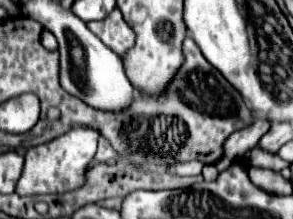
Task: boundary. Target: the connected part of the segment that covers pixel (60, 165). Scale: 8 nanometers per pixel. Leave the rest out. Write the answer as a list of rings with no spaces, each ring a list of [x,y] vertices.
[[[74,128],[48,144],[28,148],[26,156],[24,156],[26,158],[24,170],[22,170],[22,176],[16,184],[16,194],[20,194],[20,196],[62,194],[62,192],[70,192],[70,190],[84,186],[84,174],[96,154],[98,136],[100,134],[92,128]]]

